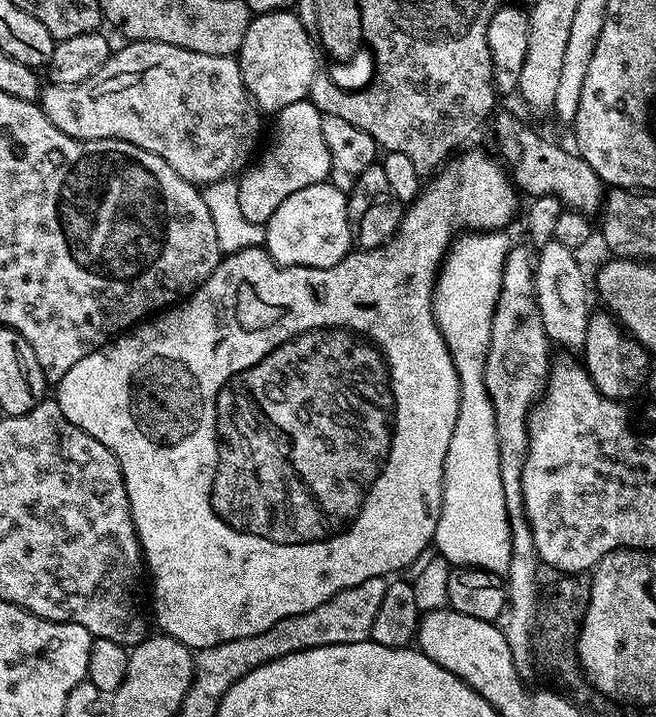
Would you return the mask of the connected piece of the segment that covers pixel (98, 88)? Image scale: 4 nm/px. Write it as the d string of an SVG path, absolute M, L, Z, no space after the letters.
M134 40L125 43L123 46L125 48L117 47L109 56L107 62L97 72L90 74L90 78L86 78L86 82L74 86L48 84L41 91L38 97L39 106L46 114L46 118L50 118L50 122L54 122L54 126L58 126L58 130L62 130L62 134L70 134L79 140L125 140L150 154L158 154L158 158L165 160L170 166L170 170L174 170L174 174L186 178L186 182L197 186L207 186L219 180L227 180L235 177L237 173L248 167L257 151L256 143L260 140L262 113L253 102L252 95L246 90L240 61L236 56L198 54L194 50L186 50L182 46L170 46L166 42L154 42L153 40Z

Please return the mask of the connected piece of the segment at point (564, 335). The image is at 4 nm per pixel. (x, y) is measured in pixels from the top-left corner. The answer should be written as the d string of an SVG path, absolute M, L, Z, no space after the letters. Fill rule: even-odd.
M554 239L549 244L539 245L538 253L534 258L536 272L532 277L536 287L536 305L542 314L542 326L546 330L549 341L553 345L561 344L564 348L580 350L583 349L586 342L586 326L588 325L588 317L590 315L590 307L588 308L590 280L589 277L588 280L584 277L584 268L580 265L580 260L576 256L579 255L573 249L562 246L562 242Z

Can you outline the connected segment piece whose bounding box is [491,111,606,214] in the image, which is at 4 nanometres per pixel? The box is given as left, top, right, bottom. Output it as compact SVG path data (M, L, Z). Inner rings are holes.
M512 112L495 113L492 136L496 139L495 155L510 173L510 179L528 198L557 196L565 209L585 214L599 213L606 195L606 185L600 175L575 151L567 152L548 140L543 140L528 124L523 124Z

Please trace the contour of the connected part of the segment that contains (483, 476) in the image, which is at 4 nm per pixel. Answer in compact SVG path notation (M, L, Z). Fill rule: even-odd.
M472 230L467 234L457 235L452 241L451 251L444 257L444 262L440 266L436 287L432 289L432 313L438 330L446 342L450 358L454 362L454 370L458 374L460 401L458 422L454 422L454 434L450 438L450 450L446 450L444 463L444 493L434 541L435 551L439 554L436 554L419 577L410 583L413 600L411 603L415 611L420 614L433 612L447 605L446 582L450 565L481 568L497 574L507 573L510 566L512 543L510 522L506 514L506 494L502 494L502 470L498 466L498 430L494 426L494 406L490 402L490 394L486 392L486 356L490 350L492 315L502 286L504 259L506 254L510 254L514 243L513 237L508 237L508 234L504 230L495 232Z

